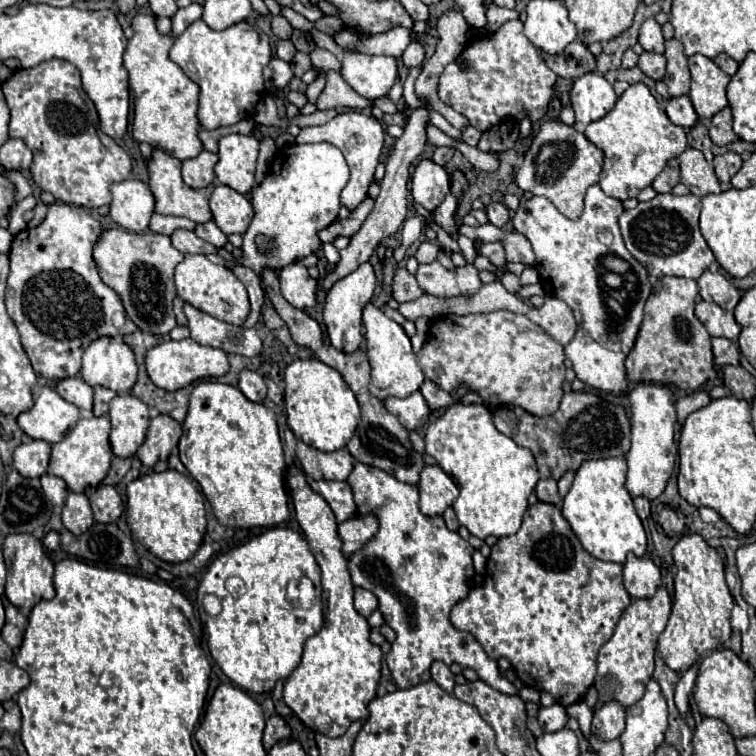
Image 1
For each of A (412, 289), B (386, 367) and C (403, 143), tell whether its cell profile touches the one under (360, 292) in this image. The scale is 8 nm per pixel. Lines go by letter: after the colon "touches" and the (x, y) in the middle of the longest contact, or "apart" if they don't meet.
A: apart
B: touches (362, 323)
C: touches (347, 274)

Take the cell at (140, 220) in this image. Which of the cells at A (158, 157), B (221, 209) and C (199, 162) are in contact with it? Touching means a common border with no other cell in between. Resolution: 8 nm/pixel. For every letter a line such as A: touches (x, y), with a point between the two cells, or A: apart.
A: touches (154, 196)
B: apart
C: apart

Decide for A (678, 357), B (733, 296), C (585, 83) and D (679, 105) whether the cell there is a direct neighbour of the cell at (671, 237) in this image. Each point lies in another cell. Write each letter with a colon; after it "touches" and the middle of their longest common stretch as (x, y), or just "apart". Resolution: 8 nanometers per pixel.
A: touches (677, 276)
B: touches (703, 273)
C: apart
D: apart

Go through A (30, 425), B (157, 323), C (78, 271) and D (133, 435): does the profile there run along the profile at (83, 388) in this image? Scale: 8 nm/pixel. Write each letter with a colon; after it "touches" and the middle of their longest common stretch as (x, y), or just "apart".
A: touches (67, 400)
B: apart
C: touches (67, 376)
D: apart

